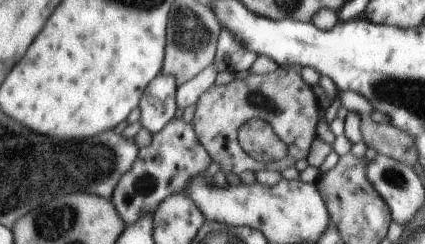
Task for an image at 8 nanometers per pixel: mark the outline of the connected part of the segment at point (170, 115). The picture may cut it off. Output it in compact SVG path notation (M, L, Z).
M156 75L140 101L140 123L150 133L158 134L176 115L177 85L172 75Z

